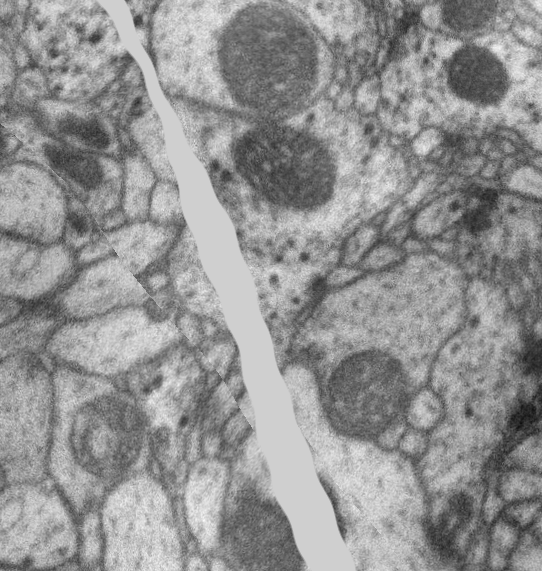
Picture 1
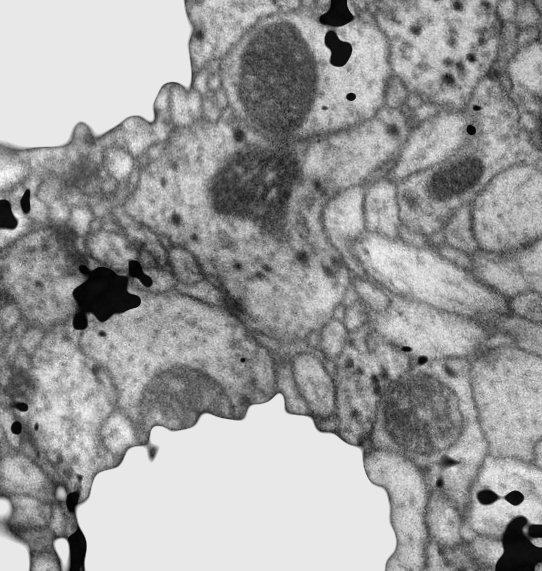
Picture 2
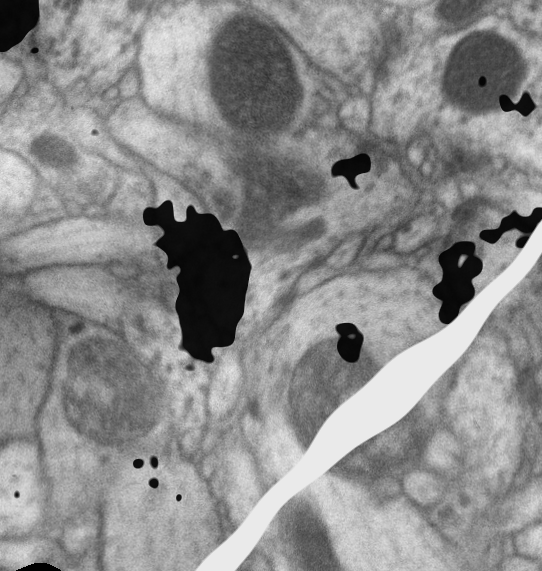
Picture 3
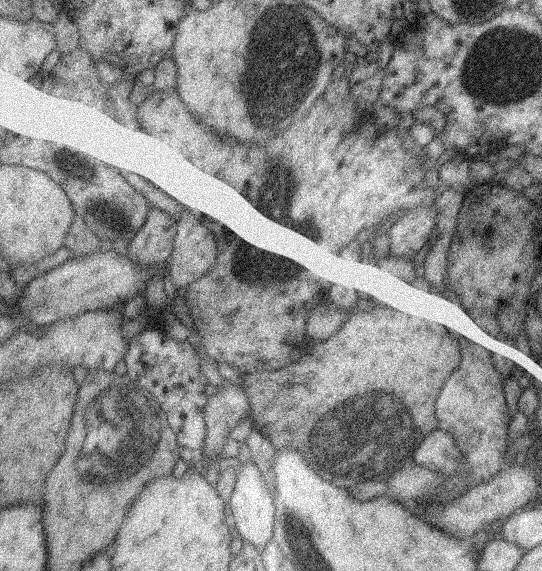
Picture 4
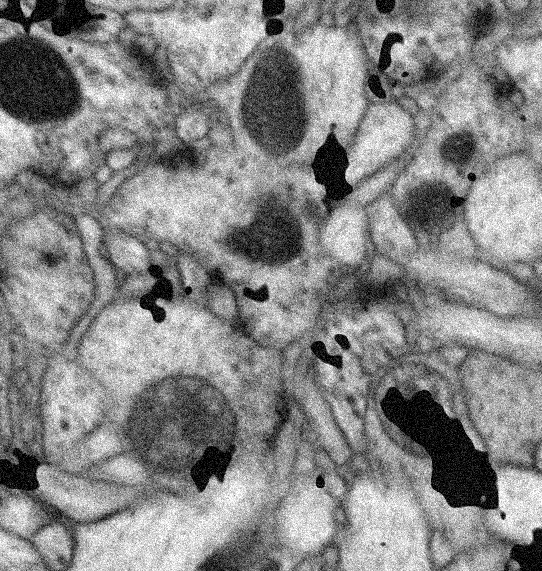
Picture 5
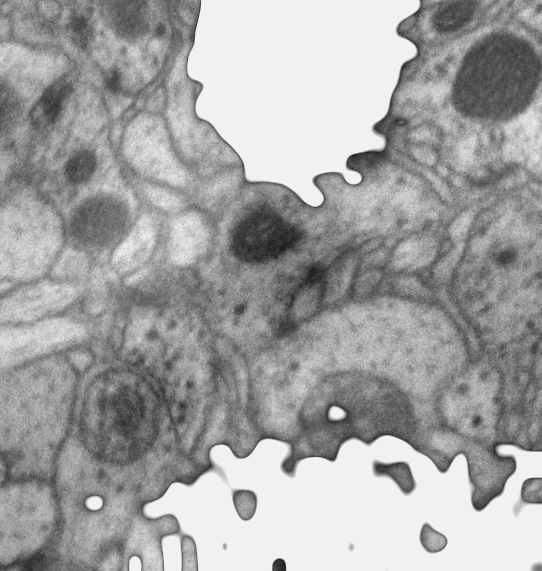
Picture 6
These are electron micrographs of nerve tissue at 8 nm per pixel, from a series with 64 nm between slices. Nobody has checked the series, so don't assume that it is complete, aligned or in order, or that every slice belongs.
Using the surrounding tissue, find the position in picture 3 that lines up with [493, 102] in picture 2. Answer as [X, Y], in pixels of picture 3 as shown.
[31, 99]

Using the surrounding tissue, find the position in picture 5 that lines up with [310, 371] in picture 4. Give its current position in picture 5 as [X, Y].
[235, 346]

